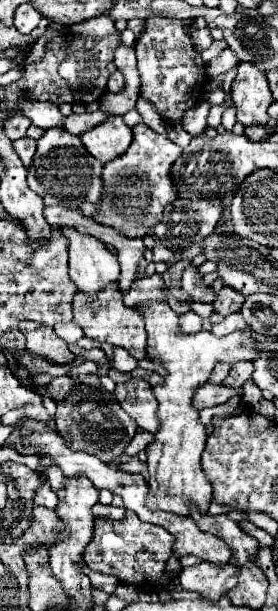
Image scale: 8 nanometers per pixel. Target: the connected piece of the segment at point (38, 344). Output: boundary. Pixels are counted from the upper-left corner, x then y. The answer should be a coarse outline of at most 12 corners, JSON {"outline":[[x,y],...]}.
{"outline":[[24,321],[26,349],[60,365],[74,361],[52,327]]}

